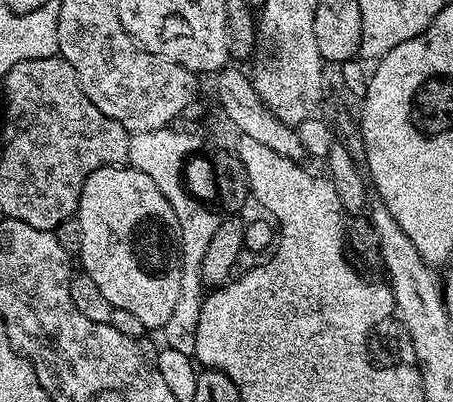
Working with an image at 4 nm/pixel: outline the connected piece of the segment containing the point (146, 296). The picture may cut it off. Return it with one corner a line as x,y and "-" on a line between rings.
109,165
100,171
92,171
92,175
88,175
88,179
80,191
80,203
78,204
78,212
76,214
77,221
78,253
82,256
81,272
90,276
93,282
96,283
96,286
100,287
101,294
111,304
112,309
119,308
129,311
130,314
135,314
146,331
152,331
152,329
160,331
164,327
164,323
168,323
168,319
172,316
172,311
176,308
176,299
180,299
182,259
180,256
180,238
178,236
176,214
173,213
168,199
164,199
164,195
160,195
160,191
156,188
156,183
152,183
152,179
148,179
148,175
144,175
144,171
136,171
126,165

